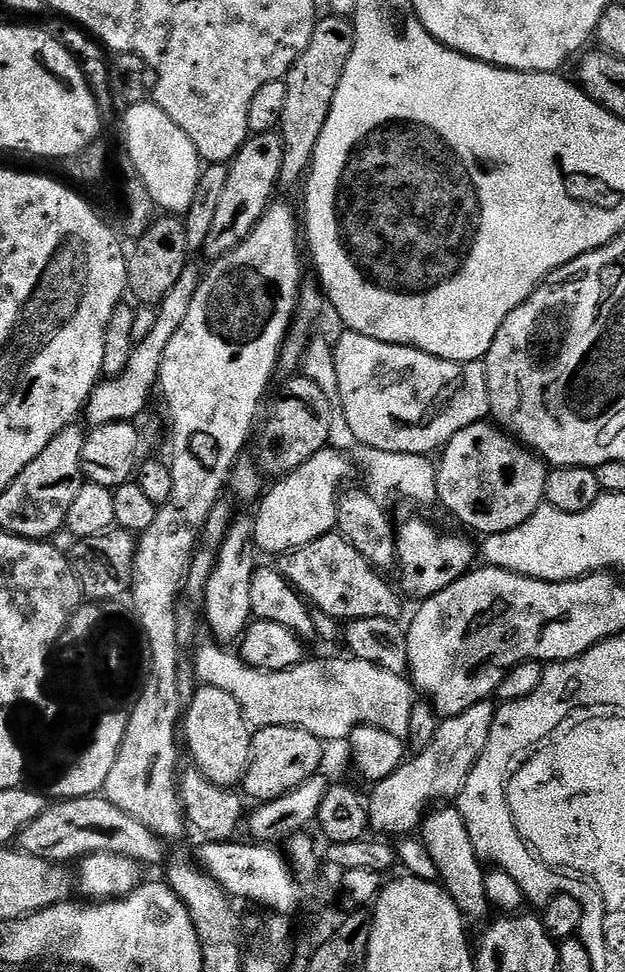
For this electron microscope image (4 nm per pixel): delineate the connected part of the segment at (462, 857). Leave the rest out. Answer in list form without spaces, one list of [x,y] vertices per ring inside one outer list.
[[[440,806],[429,811],[424,817],[418,836],[434,862],[439,883],[444,891],[450,894],[454,906],[458,906],[465,921],[482,919],[487,912],[490,912],[484,877],[486,868],[474,850],[474,842],[470,842],[470,830],[466,830],[466,822],[459,807]]]

